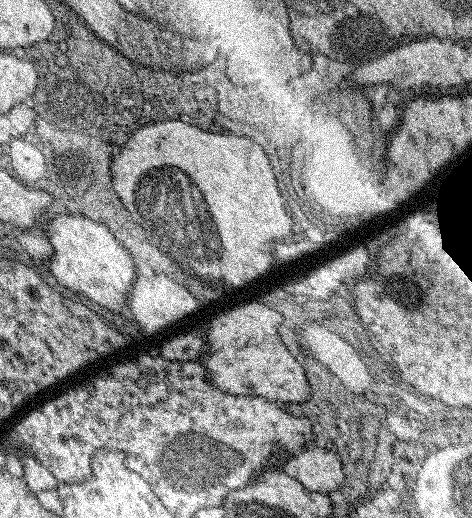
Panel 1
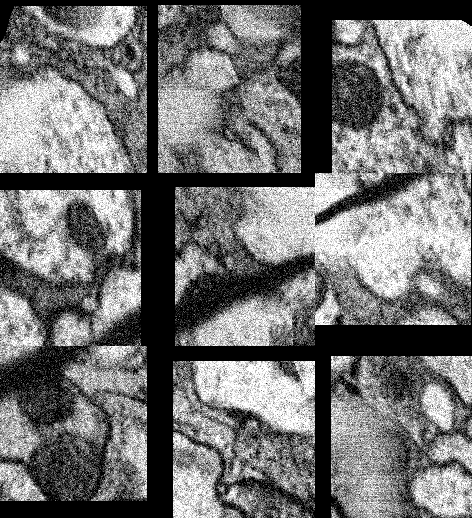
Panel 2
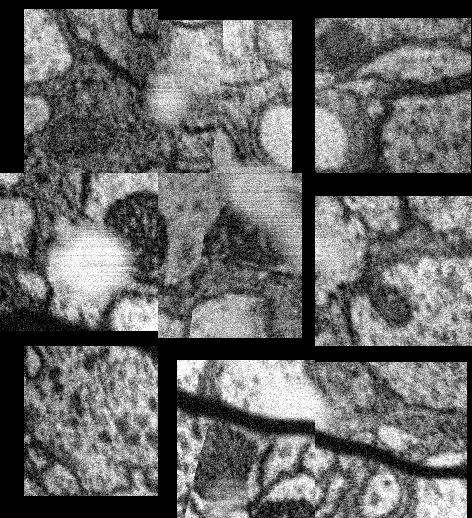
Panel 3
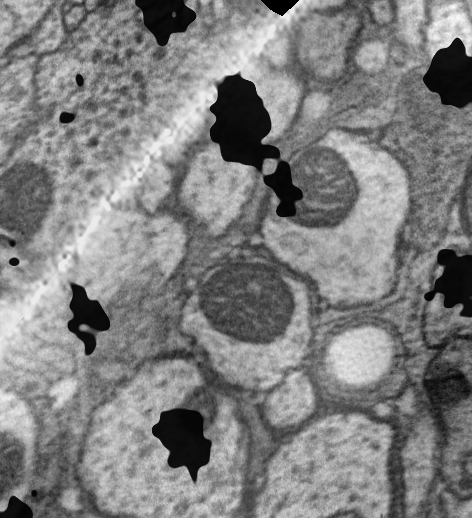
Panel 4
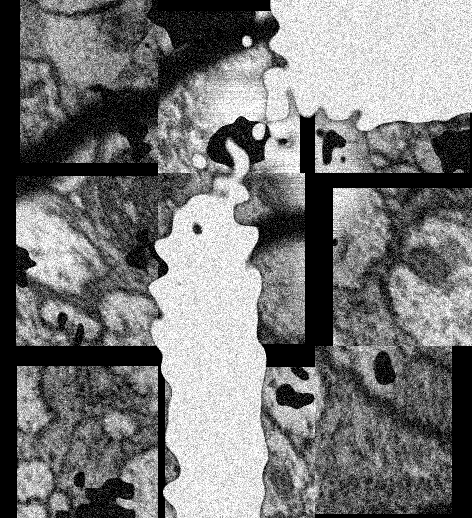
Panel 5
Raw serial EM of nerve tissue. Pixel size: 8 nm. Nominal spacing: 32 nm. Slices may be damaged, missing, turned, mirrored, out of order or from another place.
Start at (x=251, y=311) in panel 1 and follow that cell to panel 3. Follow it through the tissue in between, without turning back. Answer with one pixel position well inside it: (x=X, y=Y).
(x=262, y=368)

